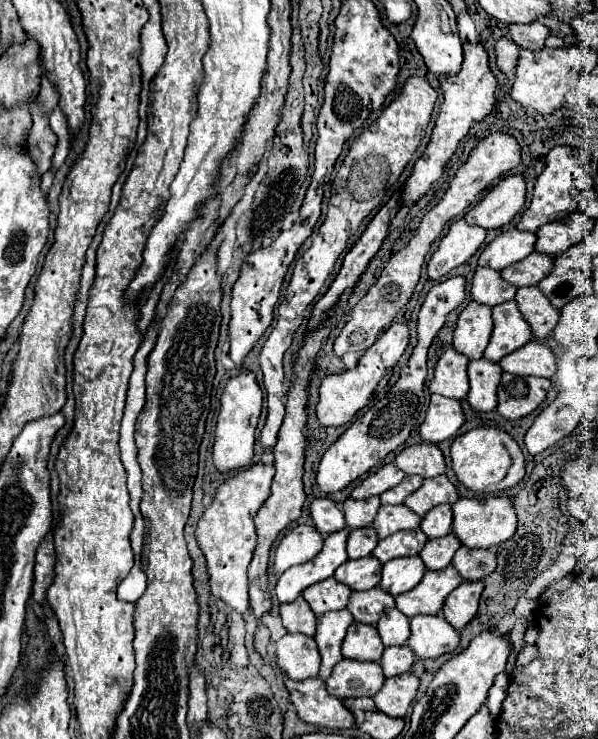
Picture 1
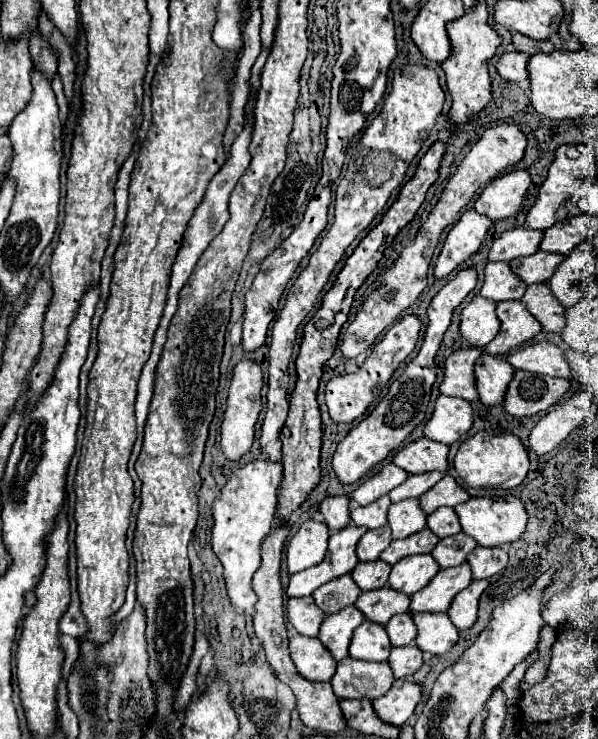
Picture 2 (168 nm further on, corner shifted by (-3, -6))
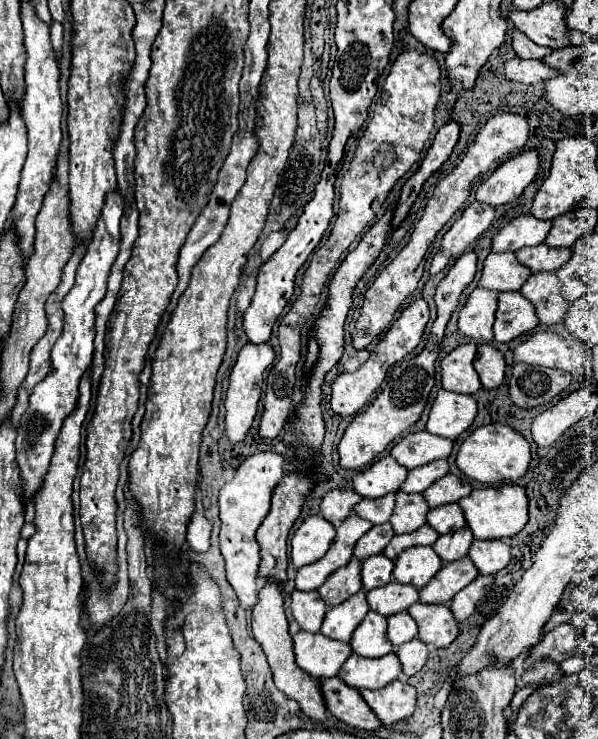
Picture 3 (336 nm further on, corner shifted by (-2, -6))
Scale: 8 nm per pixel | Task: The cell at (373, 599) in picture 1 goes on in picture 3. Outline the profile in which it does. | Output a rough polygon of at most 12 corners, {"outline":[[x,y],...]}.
{"outline":[[387,583],[367,591],[373,611],[389,617],[407,611],[419,589]]}

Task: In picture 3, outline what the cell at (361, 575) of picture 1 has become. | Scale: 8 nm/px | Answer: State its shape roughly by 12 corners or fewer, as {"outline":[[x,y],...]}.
{"outline":[[367,557],[361,571],[363,589],[391,581],[393,561]]}

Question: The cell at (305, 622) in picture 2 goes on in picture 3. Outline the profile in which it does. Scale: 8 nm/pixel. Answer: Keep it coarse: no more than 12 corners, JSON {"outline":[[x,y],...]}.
{"outline":[[293,591],[291,611],[301,629],[317,633],[325,601],[317,591]]}

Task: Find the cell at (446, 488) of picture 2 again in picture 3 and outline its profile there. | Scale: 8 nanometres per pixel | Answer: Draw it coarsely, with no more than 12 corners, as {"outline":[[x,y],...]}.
{"outline":[[447,473],[423,495],[429,507],[455,503],[471,493],[465,479]]}

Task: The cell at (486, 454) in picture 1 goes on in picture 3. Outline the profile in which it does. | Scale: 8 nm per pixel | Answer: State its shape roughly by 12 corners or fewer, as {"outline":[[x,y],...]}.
{"outline":[[509,425],[477,427],[457,467],[481,483],[527,473],[529,441]]}

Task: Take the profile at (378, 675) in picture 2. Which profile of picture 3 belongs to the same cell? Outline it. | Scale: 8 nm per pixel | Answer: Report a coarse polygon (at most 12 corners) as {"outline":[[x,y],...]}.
{"outline":[[395,653],[351,655],[339,677],[355,689],[381,689],[401,673]]}

